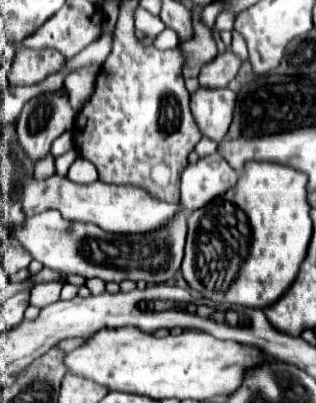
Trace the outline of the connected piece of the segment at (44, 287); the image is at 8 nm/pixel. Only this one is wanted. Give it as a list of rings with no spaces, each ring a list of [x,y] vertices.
[[[60,274],[58,282],[46,282],[46,284],[36,284],[32,288],[32,296],[30,296],[30,304],[44,308],[50,302],[56,302],[60,296],[62,286],[66,284],[66,274]]]

